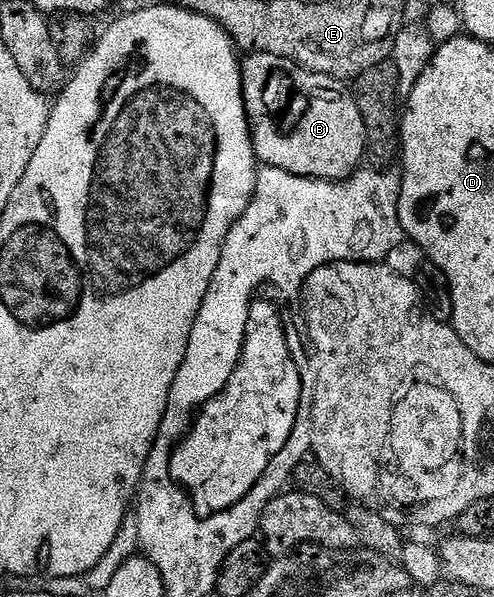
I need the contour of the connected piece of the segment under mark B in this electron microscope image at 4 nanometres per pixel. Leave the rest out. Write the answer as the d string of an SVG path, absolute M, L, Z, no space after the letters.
M255 51L243 58L241 79L245 111L251 125L253 151L261 166L281 168L290 175L322 181L347 181L361 168L360 160L366 157L369 148L367 128L357 98L345 82L321 73L311 73L303 65L287 61L285 57Z

